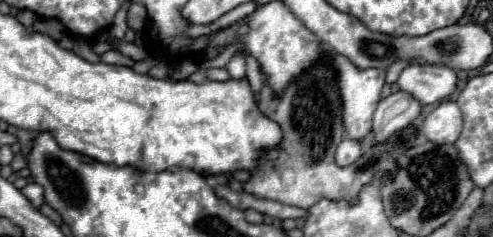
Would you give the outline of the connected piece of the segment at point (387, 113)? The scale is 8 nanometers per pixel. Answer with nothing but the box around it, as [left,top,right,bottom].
[372,92,422,142]

